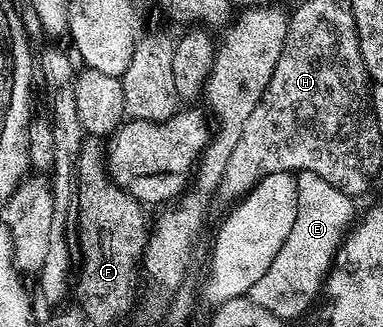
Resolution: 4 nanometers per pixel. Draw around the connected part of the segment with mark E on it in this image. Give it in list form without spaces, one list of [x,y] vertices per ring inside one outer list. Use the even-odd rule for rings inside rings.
[[[303,170],[297,173],[295,182],[296,205],[294,218],[290,218],[292,224],[290,230],[294,230],[294,234],[288,234],[286,250],[282,250],[282,254],[278,254],[278,262],[274,262],[274,266],[276,264],[290,264],[290,266],[280,266],[278,272],[298,272],[296,270],[298,264],[322,264],[322,250],[328,252],[328,261],[333,264],[334,257],[353,223],[354,206],[351,200],[334,187],[329,179]]]

